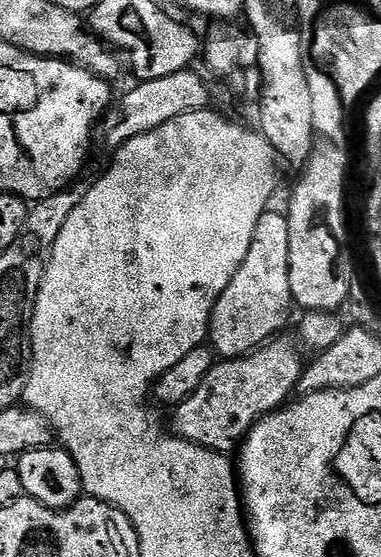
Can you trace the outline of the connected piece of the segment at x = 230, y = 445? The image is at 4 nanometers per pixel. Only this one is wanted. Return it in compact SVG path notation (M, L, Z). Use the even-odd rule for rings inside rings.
M275 337L238 359L215 362L208 377L200 381L200 389L173 412L173 430L189 443L223 453L237 452L254 424L295 394L304 370L303 352L293 338L282 338L286 337Z

